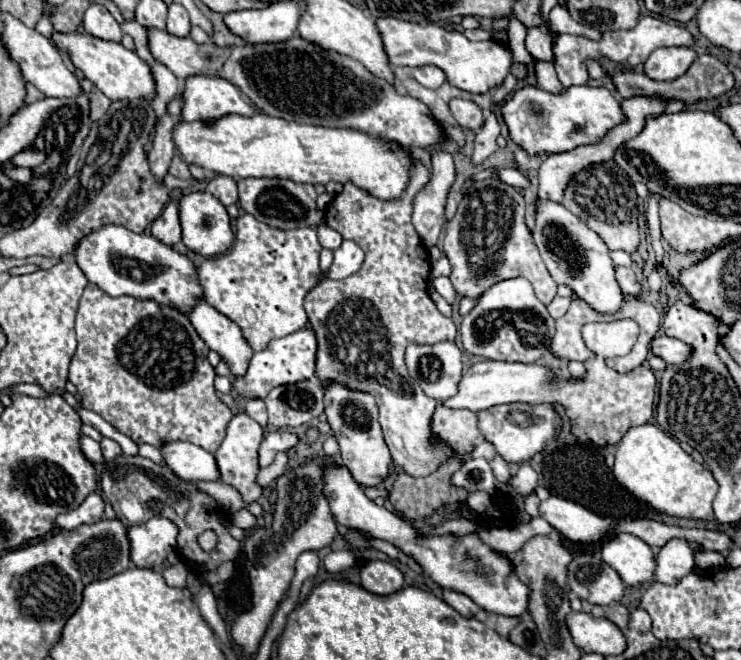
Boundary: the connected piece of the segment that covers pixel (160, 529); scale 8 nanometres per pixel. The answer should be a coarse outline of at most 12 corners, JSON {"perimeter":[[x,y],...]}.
{"perimeter":[[166,518],[130,526],[130,560],[158,568],[176,548]]}

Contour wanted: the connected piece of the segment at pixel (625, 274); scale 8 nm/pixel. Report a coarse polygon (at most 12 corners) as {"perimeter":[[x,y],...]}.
{"perimeter":[[628,266],[616,268],[624,294],[640,298],[644,288]]}

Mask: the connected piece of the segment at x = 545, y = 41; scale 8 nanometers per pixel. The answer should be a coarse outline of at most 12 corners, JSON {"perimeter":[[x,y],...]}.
{"perimeter":[[530,28],[526,50],[538,60],[554,60],[548,28]]}

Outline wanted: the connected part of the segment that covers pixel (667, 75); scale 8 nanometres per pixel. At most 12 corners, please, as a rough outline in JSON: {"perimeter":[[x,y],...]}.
{"perimeter":[[668,46],[644,62],[652,80],[676,80],[696,60],[694,48]]}

